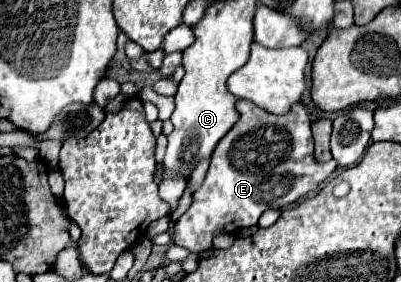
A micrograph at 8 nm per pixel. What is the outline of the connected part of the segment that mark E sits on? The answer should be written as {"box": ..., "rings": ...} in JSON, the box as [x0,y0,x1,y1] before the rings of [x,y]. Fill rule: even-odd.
{"box":[173,99,335,251],"rings":[[[247,99],[235,105],[239,119],[233,129],[217,143],[209,171],[201,187],[193,193],[191,207],[179,217],[173,243],[189,251],[209,249],[217,233],[233,233],[241,227],[257,225],[267,209],[283,209],[315,191],[335,169],[331,159],[319,163],[313,157],[311,121],[301,103],[285,115],[269,115]]]}

